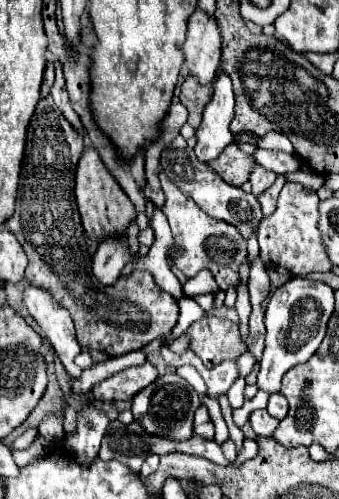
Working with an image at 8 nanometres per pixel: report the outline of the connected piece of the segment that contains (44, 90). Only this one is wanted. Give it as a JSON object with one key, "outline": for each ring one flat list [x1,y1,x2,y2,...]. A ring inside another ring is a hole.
{"outline":[[49,57,47,61,47,69,45,69,45,79,43,79,43,85,41,85,41,97,47,97,51,87,53,87,53,81,55,81,55,73,53,73,53,57]]}

